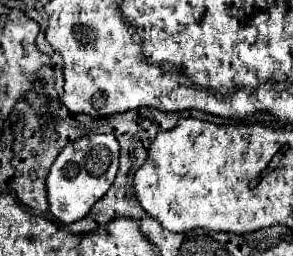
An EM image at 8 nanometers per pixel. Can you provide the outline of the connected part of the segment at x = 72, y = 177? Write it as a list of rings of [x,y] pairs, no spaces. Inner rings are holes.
[[[95,134],[67,144],[53,162],[47,176],[47,198],[51,214],[63,222],[73,224],[87,216],[93,204],[111,188],[119,168],[119,142],[113,134]]]

